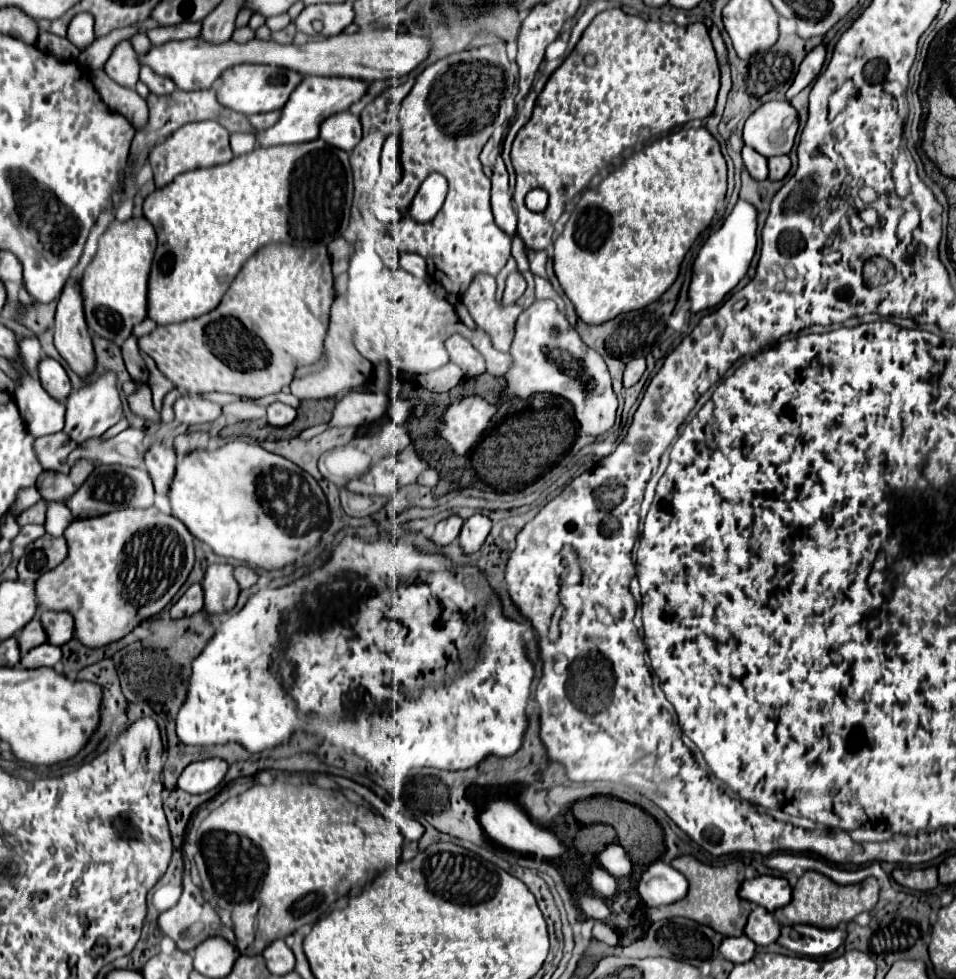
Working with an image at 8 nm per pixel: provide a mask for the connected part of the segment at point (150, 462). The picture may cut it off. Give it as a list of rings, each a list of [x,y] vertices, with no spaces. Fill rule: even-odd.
[[[163,442],[151,444],[145,452],[145,466],[155,484],[155,490],[159,494],[167,494],[167,484],[171,482],[175,472],[175,450],[171,446],[167,448]]]

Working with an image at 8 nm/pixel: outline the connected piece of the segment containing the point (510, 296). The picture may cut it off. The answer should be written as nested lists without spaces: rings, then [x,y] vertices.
[[[517,270],[513,274],[509,274],[507,278],[507,288],[505,288],[505,296],[503,296],[503,304],[511,304],[515,302],[527,288],[527,282],[523,278],[523,274]]]

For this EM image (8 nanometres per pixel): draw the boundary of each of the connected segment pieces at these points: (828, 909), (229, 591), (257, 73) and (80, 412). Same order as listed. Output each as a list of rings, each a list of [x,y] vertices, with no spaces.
[[[809,870],[797,880],[791,902],[785,908],[775,910],[773,916],[775,920],[779,920],[779,924],[811,924],[819,928],[835,928],[839,922],[849,922],[857,914],[873,910],[877,904],[877,896],[879,896],[879,882],[875,878],[867,878],[851,886],[839,886],[827,876]]]
[[[211,564],[203,576],[203,592],[205,592],[205,610],[209,614],[231,610],[239,596],[239,584],[233,576],[231,564]]]
[[[239,64],[239,66],[231,66],[229,70],[225,70],[221,74],[221,80],[223,84],[217,90],[219,104],[235,112],[241,112],[245,116],[251,116],[251,114],[281,110],[289,94],[303,80],[303,74],[289,70],[289,68],[281,68],[281,66],[269,66],[269,64]]]
[[[107,370],[99,374],[93,382],[71,392],[71,396],[67,398],[67,416],[65,416],[63,432],[69,434],[71,440],[81,444],[87,438],[101,436],[111,426],[115,426],[121,418],[123,418],[123,404],[121,404],[121,388],[117,384],[117,372]]]

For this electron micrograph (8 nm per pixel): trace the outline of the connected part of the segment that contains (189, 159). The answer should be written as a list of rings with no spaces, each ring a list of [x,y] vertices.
[[[209,120],[209,122],[191,122],[179,128],[169,140],[157,144],[151,154],[149,162],[155,174],[155,184],[157,188],[169,184],[177,174],[183,174],[187,170],[195,168],[207,168],[207,166],[217,166],[223,162],[229,162],[233,158],[233,152],[229,148],[229,132],[223,128],[219,122]]]

